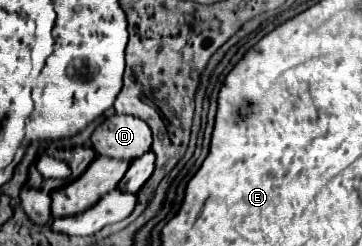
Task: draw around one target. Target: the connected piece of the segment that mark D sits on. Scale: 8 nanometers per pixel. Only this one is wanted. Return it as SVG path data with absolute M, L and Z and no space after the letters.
M114 114L106 118L92 134L92 144L98 154L134 160L152 146L150 126L128 114Z

